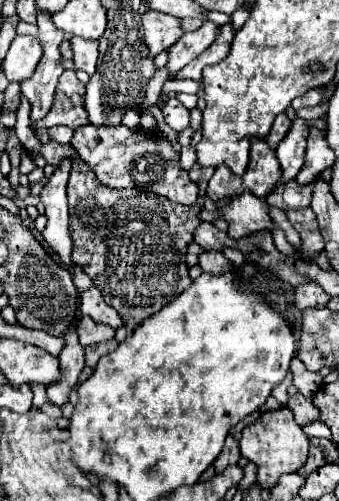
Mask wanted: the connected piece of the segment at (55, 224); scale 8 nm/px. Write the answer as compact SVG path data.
M64 161L54 175L50 177L48 185L40 193L40 201L46 207L48 225L42 231L44 241L52 247L52 251L62 259L66 267L72 267L72 235L68 229L68 201L66 201L66 183L68 183L68 161Z

